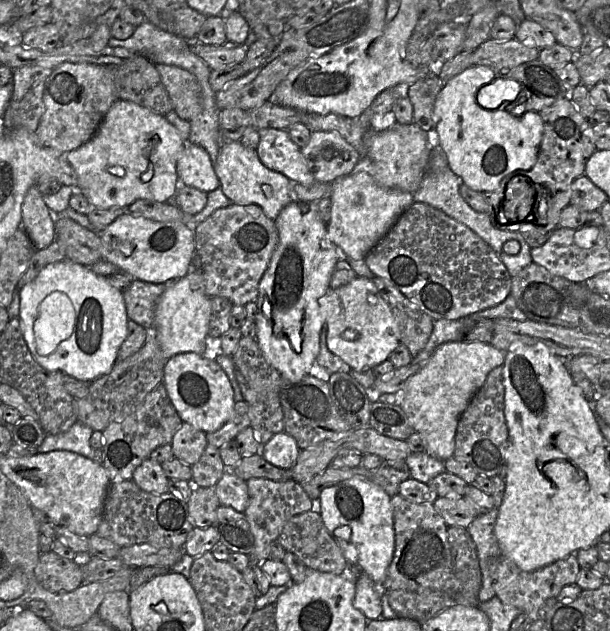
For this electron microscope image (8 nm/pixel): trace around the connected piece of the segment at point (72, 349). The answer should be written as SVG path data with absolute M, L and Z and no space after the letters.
M69 259L43 267L31 282L22 287L19 322L24 340L35 360L46 370L59 371L91 383L109 373L117 363L118 350L127 337L128 316L123 293L111 286L105 276Z

